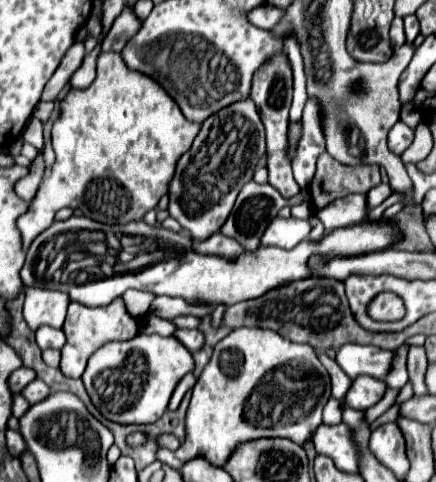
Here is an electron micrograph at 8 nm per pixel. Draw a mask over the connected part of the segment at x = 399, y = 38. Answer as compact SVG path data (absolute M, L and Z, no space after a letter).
M395 18L393 24L391 24L391 44L395 48L405 44L405 30L403 30L403 20L401 18Z

